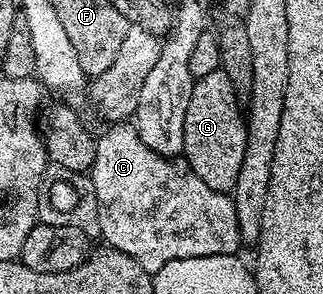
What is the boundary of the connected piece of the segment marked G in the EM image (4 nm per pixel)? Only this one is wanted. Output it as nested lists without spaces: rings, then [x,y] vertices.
[[[222,70],[205,74],[195,81],[189,98],[189,110],[185,110],[185,138],[182,159],[195,174],[215,191],[230,193],[241,170],[241,158],[245,158],[247,126],[244,113],[233,94],[233,82]]]

